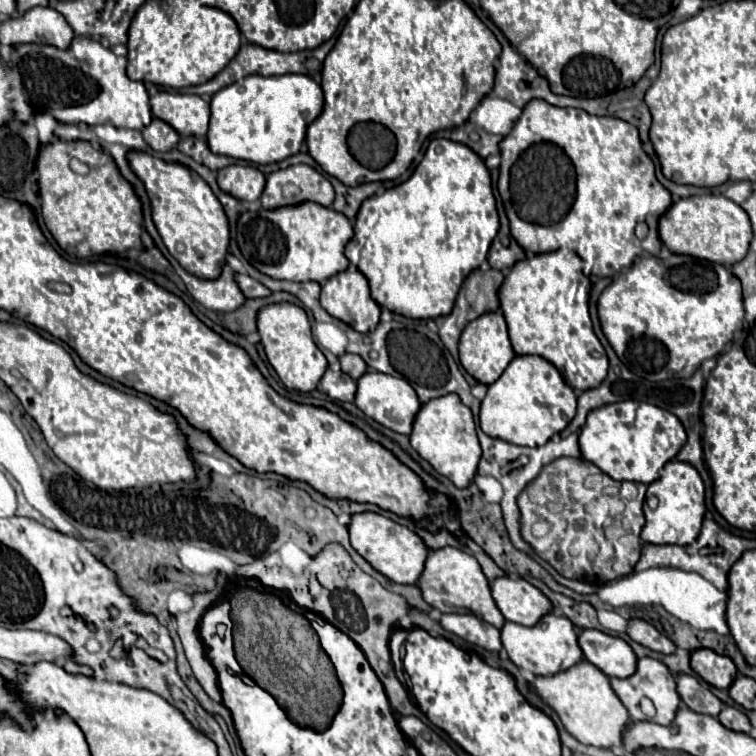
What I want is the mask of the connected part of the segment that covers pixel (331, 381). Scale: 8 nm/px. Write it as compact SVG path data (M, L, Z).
M327 368L321 382L319 382L319 390L325 392L327 396L331 396L333 400L351 402L355 396L357 384L345 372L335 372L335 370Z

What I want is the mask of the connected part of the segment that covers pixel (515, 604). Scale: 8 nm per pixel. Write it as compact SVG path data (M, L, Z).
M499 576L491 584L491 596L505 620L533 626L543 614L551 612L551 602L527 580Z

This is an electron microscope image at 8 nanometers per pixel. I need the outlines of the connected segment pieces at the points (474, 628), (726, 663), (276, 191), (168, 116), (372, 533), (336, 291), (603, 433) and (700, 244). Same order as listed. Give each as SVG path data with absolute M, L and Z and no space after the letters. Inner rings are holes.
M443 614L439 624L459 636L465 642L477 644L485 650L499 650L501 648L501 640L499 640L499 630L491 624L487 624L485 620L477 618L475 614Z
M709 648L691 654L691 668L711 686L727 690L737 678L737 668L729 656L721 656Z
M307 164L289 166L267 176L267 184L261 196L263 208L279 208L299 204L305 200L321 206L331 206L335 198L331 182Z
M159 92L151 98L153 116L173 126L183 138L205 138L209 126L209 102L197 94Z
M363 512L353 514L349 522L351 546L385 578L399 584L417 584L417 578L423 570L423 562L427 556L427 548L417 534L413 534L407 526L401 526L381 514Z
M353 266L325 282L321 288L321 306L361 334L375 330L381 314L379 304L369 296L367 278Z
M623 400L591 410L578 437L583 460L593 462L613 480L631 480L643 484L651 484L659 478L665 462L677 456L685 440L687 434L677 416L637 400Z
M721 194L689 196L675 202L659 222L661 242L675 254L687 254L717 264L735 264L745 258L751 242L751 222L747 212Z

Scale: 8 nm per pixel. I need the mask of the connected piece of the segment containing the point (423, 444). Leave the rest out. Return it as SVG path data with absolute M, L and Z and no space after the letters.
M445 394L433 398L421 406L411 430L411 446L425 458L439 474L447 476L457 488L469 486L477 472L477 462L481 458L481 446L475 432L475 422L471 410L459 400L457 394Z

